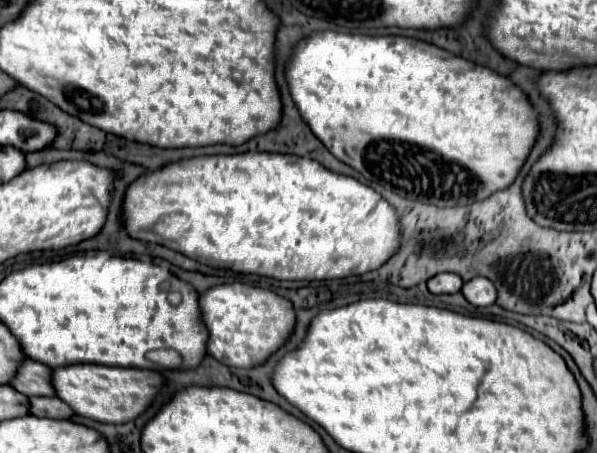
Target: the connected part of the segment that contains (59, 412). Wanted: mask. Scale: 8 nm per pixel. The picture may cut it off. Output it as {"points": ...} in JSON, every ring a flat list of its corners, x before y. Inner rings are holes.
{"points":[[30,398,30,412,34,416,56,420,68,420,74,416,74,410,68,404,62,404,58,398]]}

